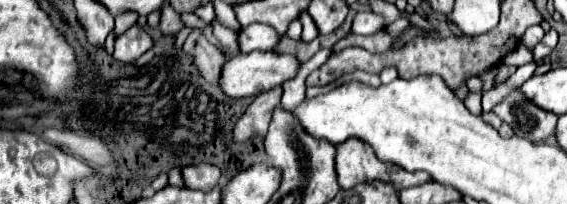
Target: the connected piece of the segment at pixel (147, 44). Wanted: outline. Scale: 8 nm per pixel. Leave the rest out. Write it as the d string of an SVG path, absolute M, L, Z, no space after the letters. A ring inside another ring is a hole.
M131 26L125 34L115 40L115 60L123 64L133 64L139 56L143 56L153 46L153 40L141 26Z

